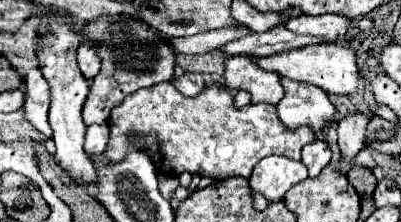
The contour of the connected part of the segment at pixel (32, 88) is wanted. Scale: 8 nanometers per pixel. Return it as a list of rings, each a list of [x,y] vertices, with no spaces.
[[[32,69],[26,75],[26,92],[23,105],[24,117],[46,137],[52,139],[52,129],[48,123],[48,105],[50,105],[50,91],[46,79],[42,77],[40,69]]]

